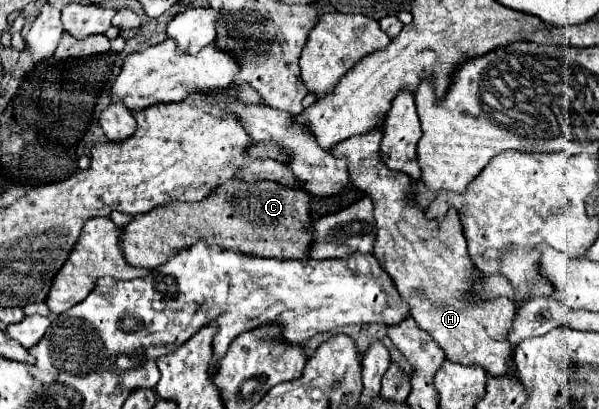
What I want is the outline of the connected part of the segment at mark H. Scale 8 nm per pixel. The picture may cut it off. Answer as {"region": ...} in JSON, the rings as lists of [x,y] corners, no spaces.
{"region":[[[375,129],[341,141],[331,149],[333,157],[347,159],[349,177],[355,187],[373,199],[377,261],[391,275],[401,299],[407,299],[415,323],[433,337],[449,361],[479,365],[495,377],[507,373],[507,359],[513,353],[513,347],[507,343],[507,331],[515,319],[513,301],[509,297],[483,299],[475,293],[479,271],[475,271],[475,265],[469,259],[467,241],[455,209],[441,219],[429,221],[415,199],[407,197],[411,177],[383,167],[379,159],[381,137],[383,131]]]}

